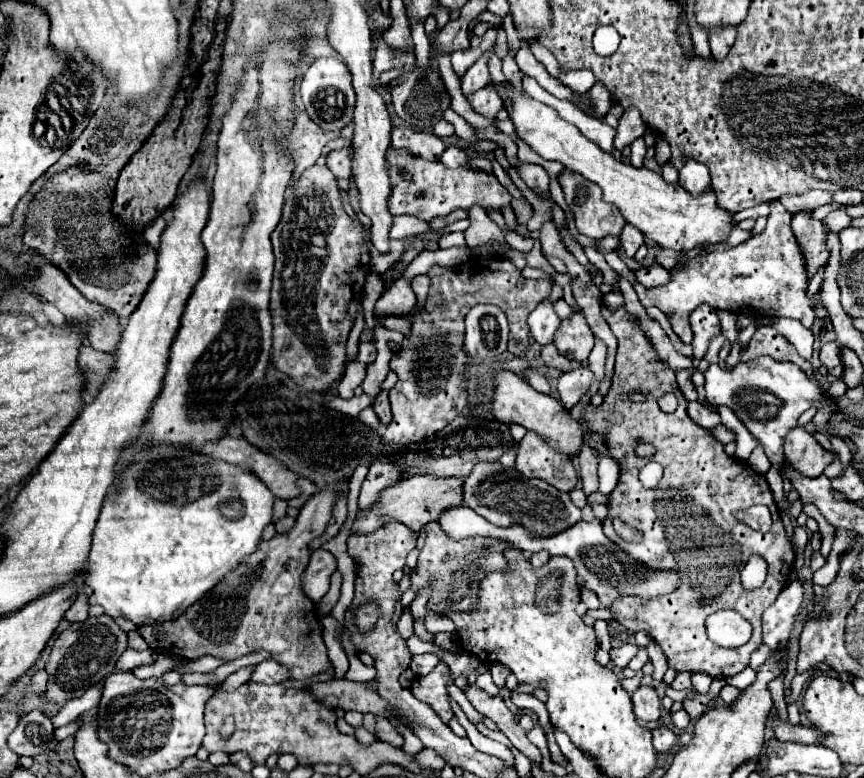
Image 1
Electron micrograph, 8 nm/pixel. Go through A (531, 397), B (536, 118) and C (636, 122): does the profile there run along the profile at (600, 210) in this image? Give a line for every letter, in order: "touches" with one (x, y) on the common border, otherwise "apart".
A: apart
B: touches (601, 192)
C: apart

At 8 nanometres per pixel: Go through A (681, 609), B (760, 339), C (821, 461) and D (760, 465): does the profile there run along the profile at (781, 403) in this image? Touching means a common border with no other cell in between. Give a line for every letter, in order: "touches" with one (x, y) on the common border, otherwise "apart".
A: touches (772, 493)
B: touches (769, 357)
C: touches (784, 441)
D: touches (767, 457)

